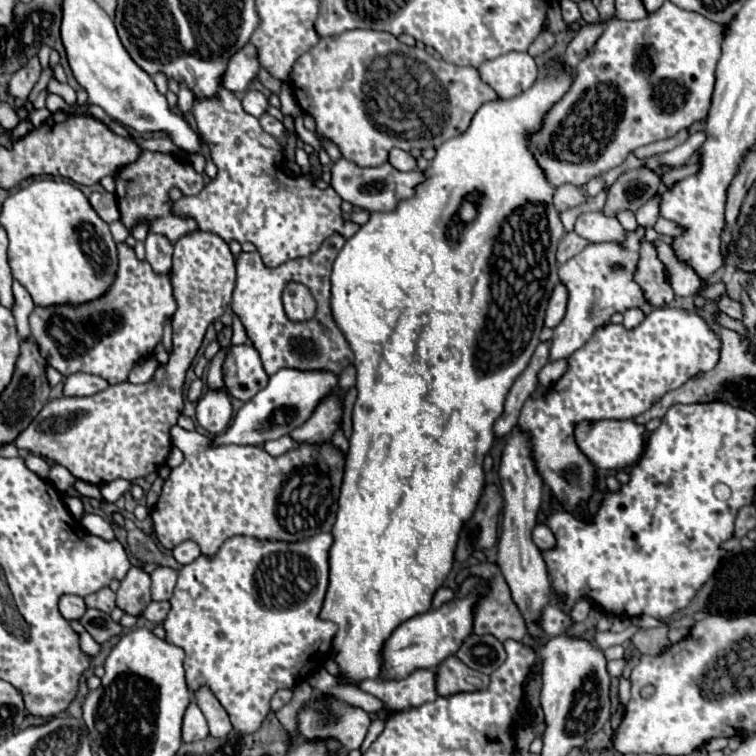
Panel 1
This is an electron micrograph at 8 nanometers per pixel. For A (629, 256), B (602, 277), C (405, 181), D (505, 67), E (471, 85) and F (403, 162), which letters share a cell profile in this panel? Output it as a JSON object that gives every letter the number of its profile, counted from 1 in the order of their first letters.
{"A":1,"B":1,"C":2,"D":3,"E":4,"F":5}

